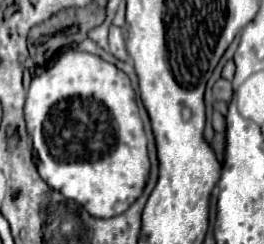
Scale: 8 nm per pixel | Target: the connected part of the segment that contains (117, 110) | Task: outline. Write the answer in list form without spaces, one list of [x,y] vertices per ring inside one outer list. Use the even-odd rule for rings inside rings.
[[[67,50],[51,68],[31,80],[24,106],[27,134],[39,158],[39,176],[65,198],[79,202],[95,218],[123,214],[143,192],[149,178],[149,156],[143,122],[137,110],[129,76],[95,54]]]

